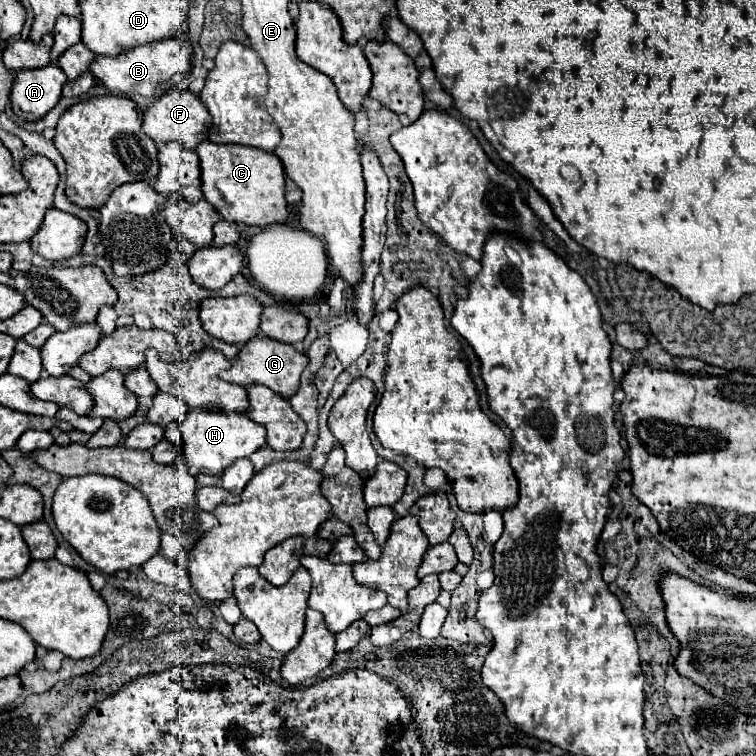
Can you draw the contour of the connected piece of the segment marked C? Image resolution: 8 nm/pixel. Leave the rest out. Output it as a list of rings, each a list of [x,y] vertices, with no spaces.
[[[202,141],[196,147],[202,169],[204,199],[226,219],[256,227],[284,223],[288,207],[284,199],[284,167],[274,153],[244,145],[216,145]]]

